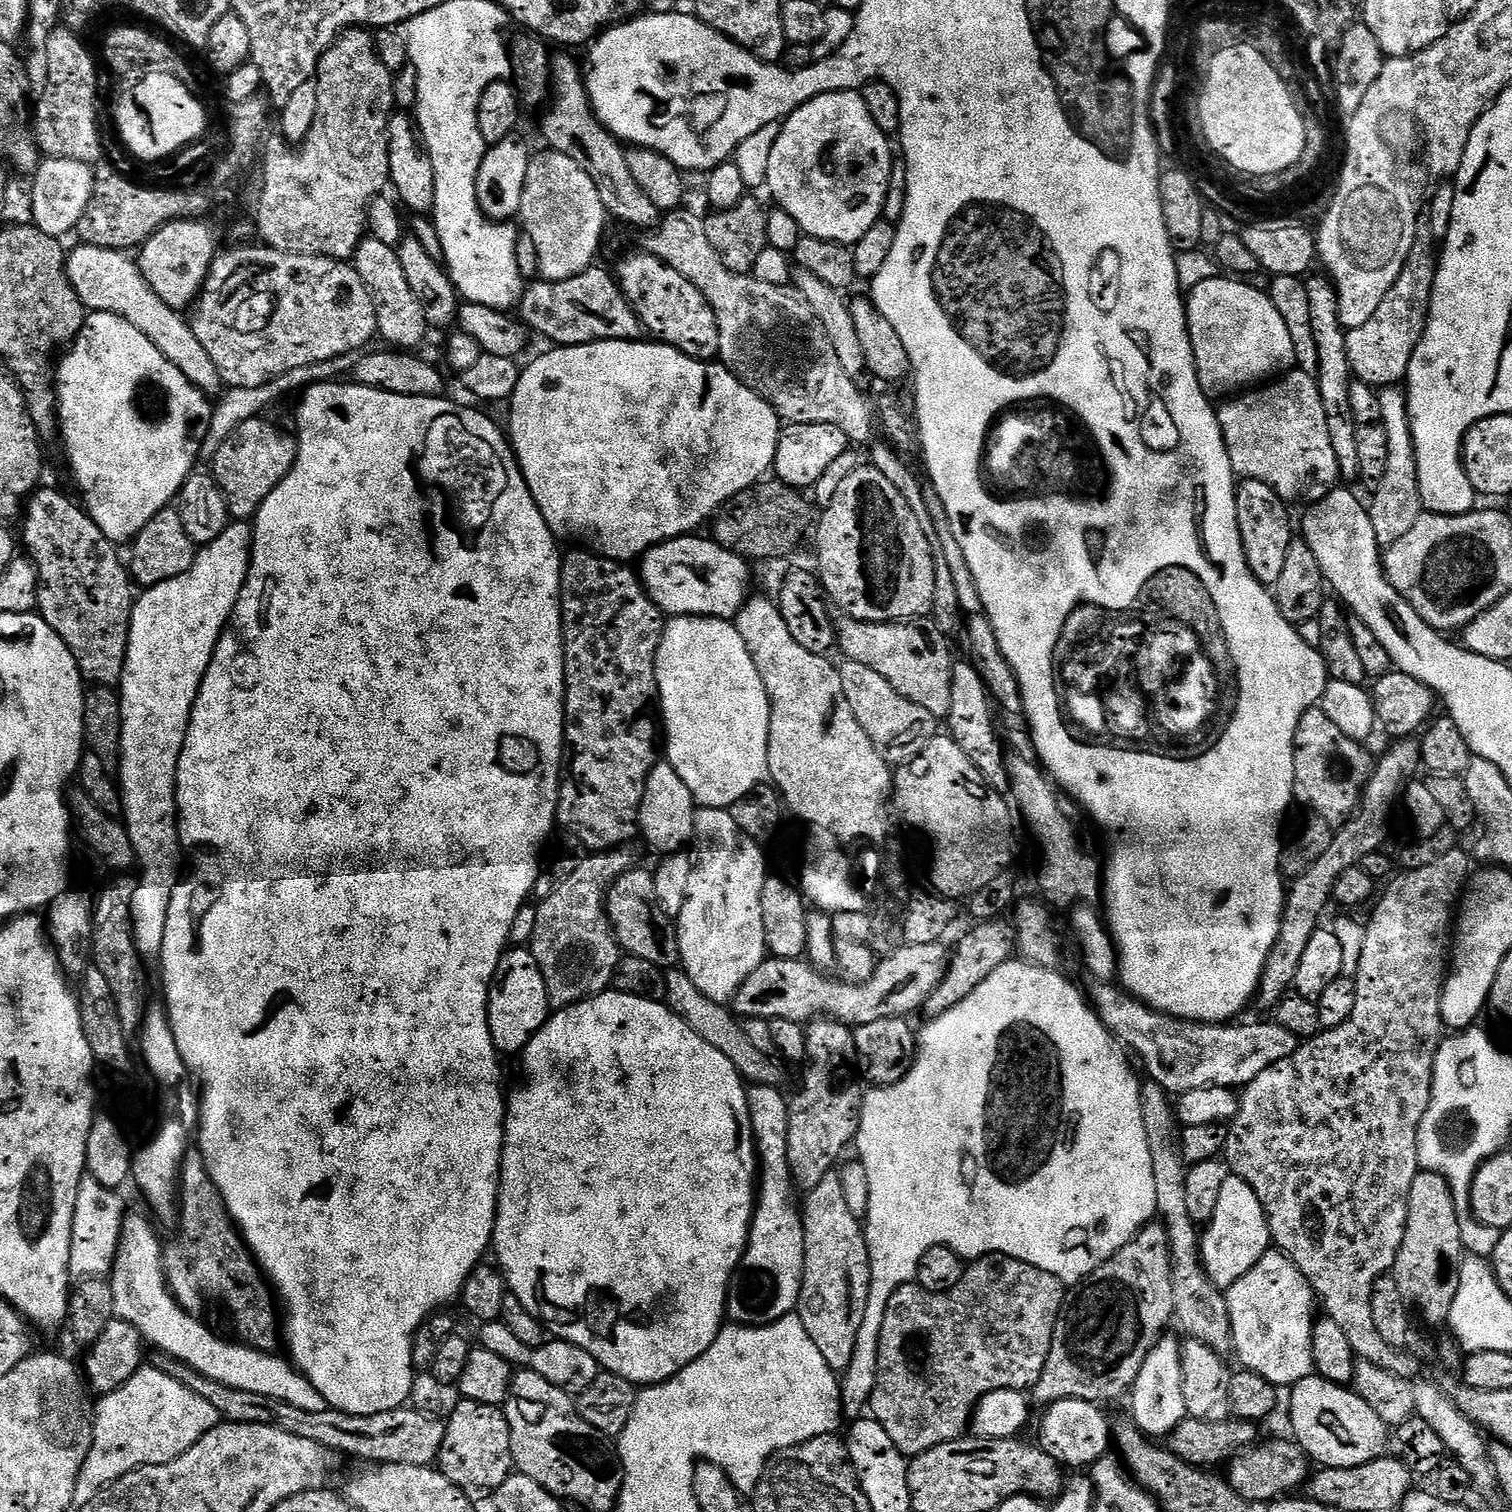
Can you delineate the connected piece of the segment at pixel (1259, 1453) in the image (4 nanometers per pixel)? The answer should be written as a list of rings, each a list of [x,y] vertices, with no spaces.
[[[1287,1439],[1268,1440],[1265,1444],[1260,1442],[1233,1456],[1226,1465],[1226,1479],[1229,1486],[1242,1498],[1253,1502],[1261,1502],[1260,1500],[1271,1502],[1295,1493],[1292,1491],[1309,1479],[1310,1458],[1295,1439]]]

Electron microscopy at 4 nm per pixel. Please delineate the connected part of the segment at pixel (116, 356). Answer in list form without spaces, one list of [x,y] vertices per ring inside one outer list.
[[[93,312],[85,319],[79,336],[59,357],[54,383],[58,432],[61,437],[64,435],[64,452],[68,455],[72,476],[84,495],[83,507],[113,544],[123,545],[123,540],[131,542],[154,514],[179,497],[180,489],[197,467],[196,455],[201,455],[204,438],[212,424],[213,405],[204,401],[207,400],[205,393],[194,387],[190,378],[167,360],[142,330],[109,312]]]

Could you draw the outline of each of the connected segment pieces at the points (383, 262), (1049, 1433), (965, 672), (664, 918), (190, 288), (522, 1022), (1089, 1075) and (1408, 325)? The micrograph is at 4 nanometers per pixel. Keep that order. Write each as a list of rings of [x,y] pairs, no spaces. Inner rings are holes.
[[[365,238],[361,240],[356,251],[354,267],[358,270],[362,282],[366,282],[366,286],[376,303],[379,339],[381,341],[384,339],[388,343],[385,345],[391,346],[396,350],[419,349],[419,344],[430,335],[430,329],[426,322],[426,310],[422,310],[422,302],[418,302],[418,294],[414,294],[414,290],[410,290],[410,282],[406,282],[406,274],[402,271],[402,262],[398,262],[396,248],[386,246],[382,242],[371,238]]]
[[[1059,1400],[1043,1409],[1044,1421],[1040,1424],[1040,1440],[1044,1451],[1062,1466],[1084,1470],[1102,1459],[1114,1440],[1110,1420],[1104,1417],[1099,1403],[1091,1400]]]
[[[957,659],[952,665],[952,677],[950,678],[950,714],[946,718],[947,731],[954,742],[962,746],[962,754],[974,762],[978,774],[1001,794],[1008,792],[1010,778],[1006,763],[1006,744],[996,733],[996,716],[993,701],[988,695],[986,682],[982,682],[982,674],[967,659]]]
[[[633,866],[612,881],[606,892],[608,920],[621,949],[627,955],[646,958],[646,962],[659,964],[665,970],[672,970],[680,964],[680,942],[673,927],[673,917],[658,906],[654,906],[654,876],[651,871]]]
[[[172,220],[150,237],[138,252],[140,273],[150,282],[154,294],[177,310],[188,310],[195,305],[196,297],[204,289],[208,271],[218,255],[216,232],[199,220]]]
[[[512,946],[498,962],[498,970],[492,979],[492,990],[488,994],[488,1021],[494,1037],[496,1051],[523,1053],[524,1047],[542,1030],[550,1015],[550,1001],[546,990],[544,971],[538,966],[531,947]]]
[[[1013,958],[1008,963],[998,966],[998,970],[994,970],[994,974],[990,974],[990,978],[986,978],[986,982],[982,982],[982,986],[978,986],[978,990],[974,990],[974,994],[970,994],[970,998],[955,1004],[949,1012],[943,1012],[942,1015],[929,1019],[928,1025],[924,1029],[922,1027],[919,1029],[916,1060],[912,1064],[912,1069],[906,1074],[906,1078],[902,1078],[896,1084],[872,1086],[865,1091],[864,1109],[860,1112],[860,1128],[856,1132],[854,1144],[855,1147],[860,1147],[858,1158],[866,1166],[866,1174],[870,1178],[870,1202],[863,1226],[870,1254],[872,1277],[870,1278],[870,1298],[866,1298],[866,1318],[862,1318],[862,1326],[858,1329],[858,1342],[854,1342],[854,1358],[846,1373],[848,1381],[844,1384],[844,1412],[848,1415],[849,1421],[859,1420],[865,1415],[874,1394],[874,1382],[878,1382],[878,1338],[882,1334],[882,1318],[886,1318],[886,1306],[890,1302],[894,1290],[898,1290],[903,1284],[911,1284],[915,1281],[918,1262],[922,1262],[922,1254],[926,1254],[926,1250],[930,1250],[930,1246],[945,1244],[948,1248],[953,1248],[959,1256],[963,1256],[968,1262],[978,1260],[982,1256],[997,1254],[1013,1256],[1030,1266],[1038,1266],[1038,1270],[1046,1270],[1046,1274],[1054,1274],[1054,1278],[1058,1278],[1066,1286],[1075,1286],[1081,1280],[1085,1280],[1091,1272],[1098,1270],[1098,1266],[1102,1266],[1114,1254],[1118,1254],[1118,1250],[1122,1250],[1122,1246],[1126,1246],[1126,1242],[1133,1240],[1140,1233],[1140,1229],[1157,1215],[1154,1166],[1151,1165],[1150,1146],[1146,1136],[1146,1126],[1142,1120],[1141,1077],[1138,1078],[1132,1073],[1132,1068],[1128,1065],[1127,1058],[1124,1057],[1126,1055],[1125,1049],[1121,1047],[1116,1037],[1106,1030],[1106,1026],[1100,1021],[1091,1003],[1086,999],[1085,993],[1081,989],[1079,992],[1066,977],[1059,976],[1060,974],[1059,971],[1051,968],[1039,968],[1037,964],[1027,963],[1020,958]]]
[[[1422,214],[1416,219],[1414,246],[1402,266],[1402,274],[1398,274],[1398,282],[1390,286],[1378,310],[1363,326],[1347,329],[1346,354],[1355,379],[1379,390],[1399,385],[1407,377],[1410,358],[1414,358],[1414,350],[1426,330],[1437,263],[1438,241],[1430,234],[1430,218]]]

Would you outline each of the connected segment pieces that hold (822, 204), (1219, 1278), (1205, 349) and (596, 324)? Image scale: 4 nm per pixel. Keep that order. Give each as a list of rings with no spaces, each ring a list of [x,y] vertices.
[[[859,91],[822,94],[791,112],[780,124],[778,142],[774,142],[774,151],[770,153],[767,191],[772,191],[775,203],[798,222],[805,236],[855,246],[862,234],[882,218],[894,167],[888,144],[889,137],[870,118],[870,110],[866,110]]]
[[[1229,1174],[1222,1185],[1218,1210],[1214,1210],[1200,1238],[1200,1259],[1208,1271],[1208,1277],[1222,1290],[1234,1286],[1234,1282],[1242,1278],[1242,1274],[1246,1274],[1246,1270],[1250,1270],[1258,1258],[1269,1252],[1271,1244],[1268,1218],[1258,1194],[1242,1177]]]
[[[1217,278],[1194,286],[1186,296],[1186,311],[1188,337],[1192,343],[1198,382],[1209,398],[1228,398],[1243,393],[1253,386],[1263,385],[1279,377],[1295,365],[1294,342],[1290,342],[1290,333],[1286,330],[1286,322],[1282,322],[1282,314],[1274,310],[1274,302],[1267,292],[1259,292],[1243,279]]]
[[[593,266],[565,281],[537,279],[525,287],[520,296],[518,316],[533,333],[541,332],[556,346],[569,348],[593,344],[595,340],[639,341],[642,336],[640,317],[620,289],[620,281],[611,271]]]

